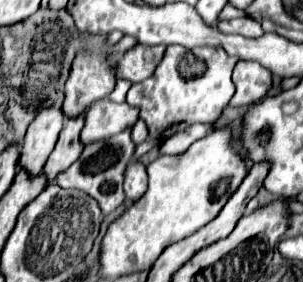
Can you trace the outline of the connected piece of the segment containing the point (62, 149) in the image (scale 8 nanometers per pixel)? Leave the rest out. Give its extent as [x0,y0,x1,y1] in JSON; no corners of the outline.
[44,116,84,180]

